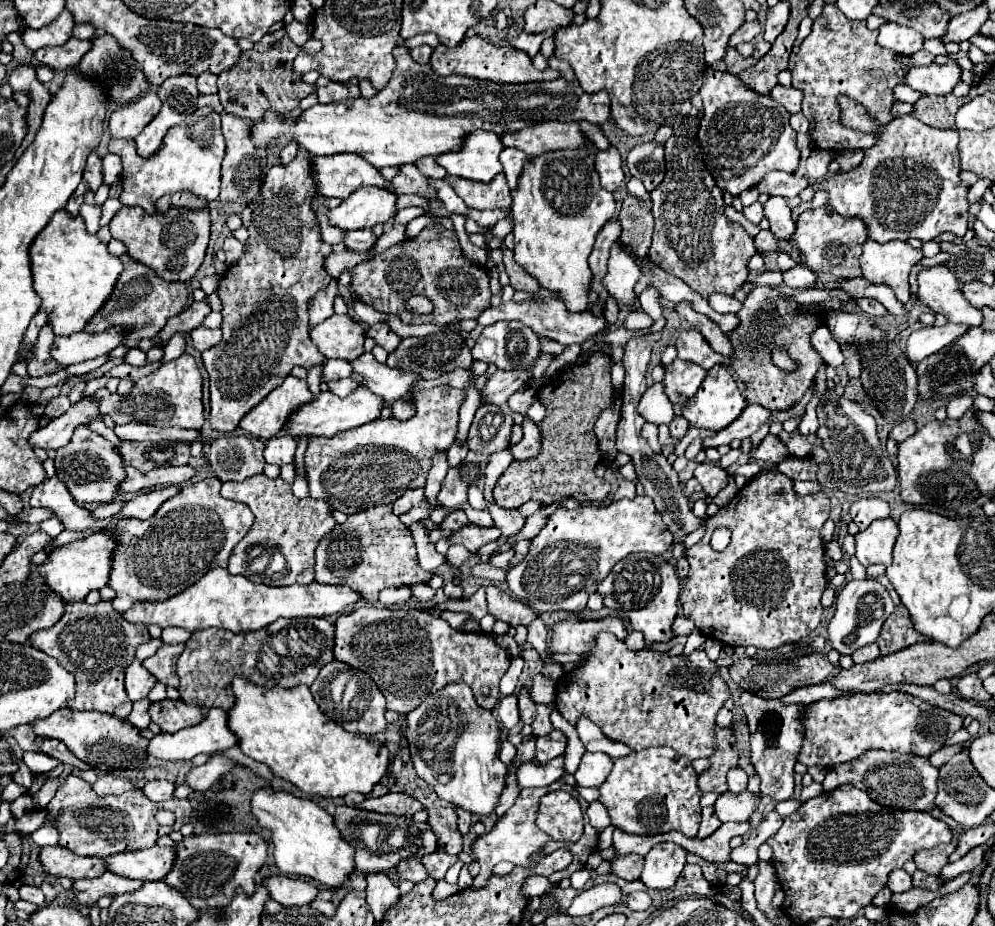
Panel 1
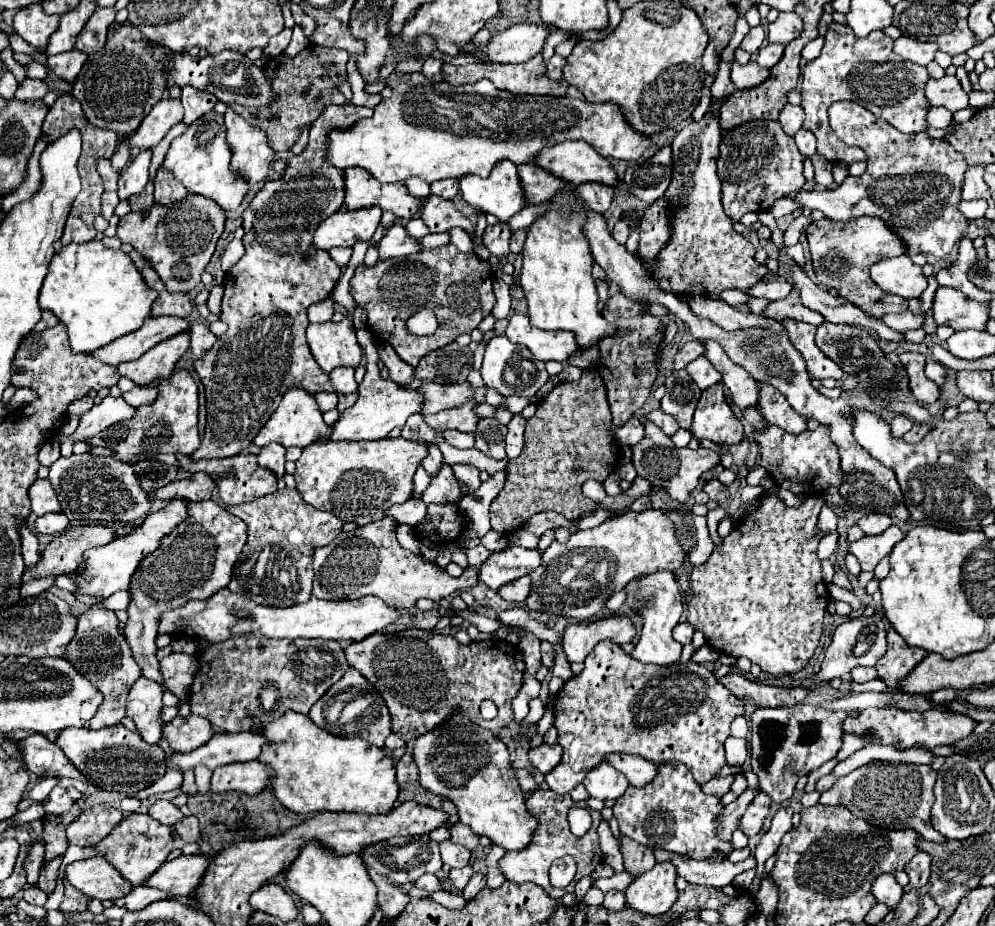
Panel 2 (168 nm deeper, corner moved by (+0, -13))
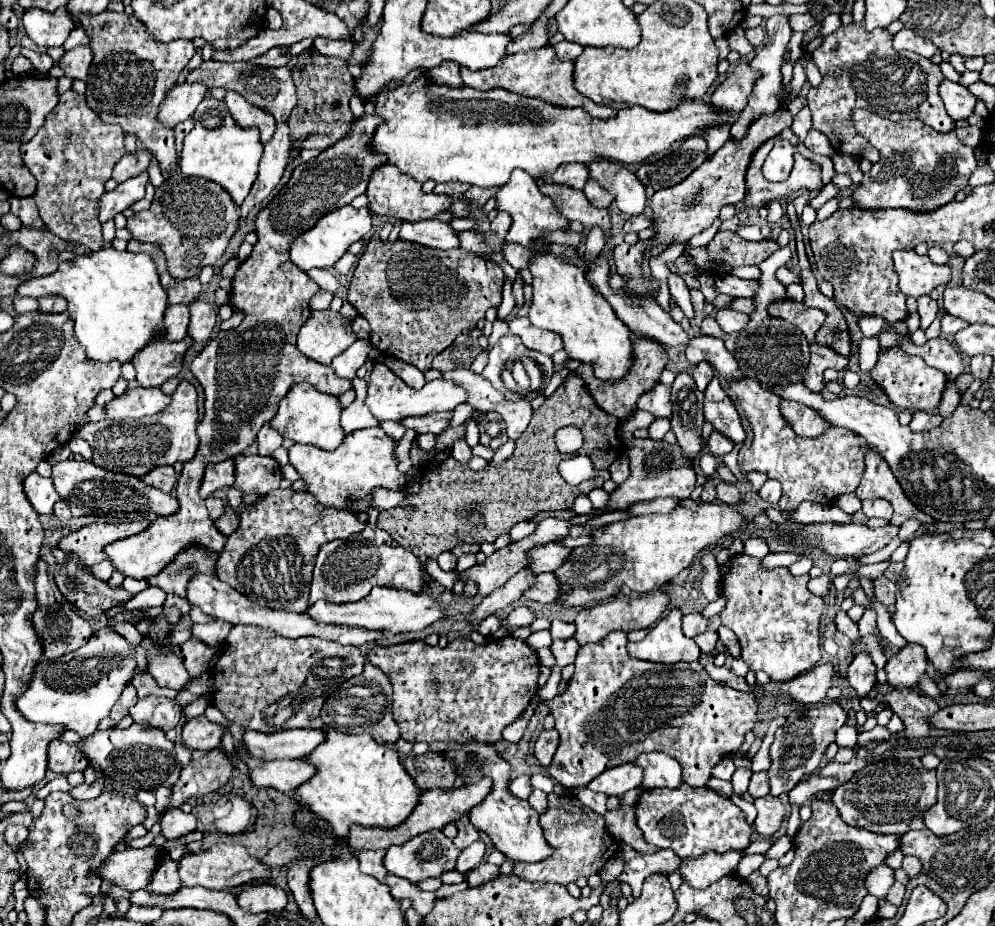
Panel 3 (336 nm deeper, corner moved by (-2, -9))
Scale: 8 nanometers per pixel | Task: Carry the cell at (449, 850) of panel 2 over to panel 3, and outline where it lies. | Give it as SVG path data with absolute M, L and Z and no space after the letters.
M468 814L464 818L460 818L456 822L456 828L458 828L458 834L454 838L454 844L464 850L466 846L470 846L472 842L476 842L480 836L478 836L478 830L472 826L472 822L468 822Z

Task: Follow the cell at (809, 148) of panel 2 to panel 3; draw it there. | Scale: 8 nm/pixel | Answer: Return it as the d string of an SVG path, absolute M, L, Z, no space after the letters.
M812 128L812 130L808 132L808 136L806 136L804 144L806 144L806 148L808 148L810 152L826 154L826 156L830 156L830 154L832 154L832 146L830 146L828 138L826 138L820 130L814 130L814 128Z

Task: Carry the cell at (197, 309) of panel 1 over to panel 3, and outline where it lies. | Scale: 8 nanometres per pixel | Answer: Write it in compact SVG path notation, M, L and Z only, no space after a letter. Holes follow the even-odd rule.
M156 340L156 342L148 344L132 360L132 364L138 372L138 376L136 376L138 384L144 388L162 386L168 378L178 376L174 372L182 370L182 360L184 360L186 350L188 350L186 340L180 340L180 342L170 342L170 340L158 342ZM162 374L170 374L170 376L162 376Z

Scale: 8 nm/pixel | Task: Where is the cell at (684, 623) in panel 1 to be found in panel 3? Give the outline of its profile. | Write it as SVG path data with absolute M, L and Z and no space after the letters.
M686 614L682 618L682 630L688 638L694 638L696 634L700 632L706 632L706 630L718 630L720 628L720 618L714 616L714 618L704 618L702 614Z

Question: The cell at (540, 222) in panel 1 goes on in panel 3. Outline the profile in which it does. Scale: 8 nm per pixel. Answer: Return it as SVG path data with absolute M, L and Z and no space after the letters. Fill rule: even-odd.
M554 244L554 246L550 246L550 250L552 250L552 254L536 254L530 264L530 272L534 276L534 282L532 282L534 302L530 306L532 324L540 330L552 330L552 332L560 334L568 358L590 364L594 368L596 378L600 378L600 380L624 378L624 374L628 374L628 370L630 370L630 364L634 362L634 350L632 350L628 326L624 326L624 322L620 322L620 318L614 314L612 306L600 294L594 292L590 282L586 280L584 262L576 256L576 250L572 250L570 246L564 246L564 244ZM560 254L570 256L572 262L564 262L560 258Z

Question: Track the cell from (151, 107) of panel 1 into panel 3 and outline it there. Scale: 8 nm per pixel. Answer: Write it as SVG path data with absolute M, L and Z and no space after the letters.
M184 82L176 84L160 106L160 122L174 128L176 124L190 118L196 106L206 98L208 88L200 82Z

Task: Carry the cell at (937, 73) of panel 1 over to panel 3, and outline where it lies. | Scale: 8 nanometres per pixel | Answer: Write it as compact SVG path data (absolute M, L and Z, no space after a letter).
M944 80L940 84L940 96L942 96L942 102L948 110L948 116L956 122L956 120L968 120L974 112L974 106L976 106L976 96L972 96L968 92L968 88L956 84L956 82L950 82L950 80Z

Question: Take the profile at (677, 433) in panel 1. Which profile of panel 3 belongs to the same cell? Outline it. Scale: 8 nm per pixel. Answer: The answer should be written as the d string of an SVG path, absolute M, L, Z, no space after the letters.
M656 384L652 390L644 392L644 394L638 398L638 408L654 414L656 418L670 418L670 416L672 416L670 386Z

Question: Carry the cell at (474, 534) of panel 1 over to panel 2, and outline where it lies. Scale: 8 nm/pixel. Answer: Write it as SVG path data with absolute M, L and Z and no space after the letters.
M512 546L500 552L492 552L486 558L486 562L480 564L478 574L488 588L498 590L502 584L526 576L538 566L540 566L540 552L536 548L526 550L526 548Z

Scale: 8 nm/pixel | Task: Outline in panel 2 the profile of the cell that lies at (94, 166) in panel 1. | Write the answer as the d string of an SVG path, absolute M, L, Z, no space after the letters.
M98 160L96 168L98 168L98 174L102 178L104 190L116 190L116 186L118 186L118 172L112 170L110 160Z

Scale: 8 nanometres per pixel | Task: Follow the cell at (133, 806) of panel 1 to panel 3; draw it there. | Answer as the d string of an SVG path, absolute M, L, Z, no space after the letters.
M168 856L164 858L164 862L160 862L148 890L154 894L174 894L180 888L182 888L182 882L178 876L178 864Z

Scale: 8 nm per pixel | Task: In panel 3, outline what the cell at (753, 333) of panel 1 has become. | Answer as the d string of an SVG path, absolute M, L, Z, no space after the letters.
M782 400L782 414L800 436L818 438L820 434L824 434L824 430L828 430L828 422L822 416L798 402Z

